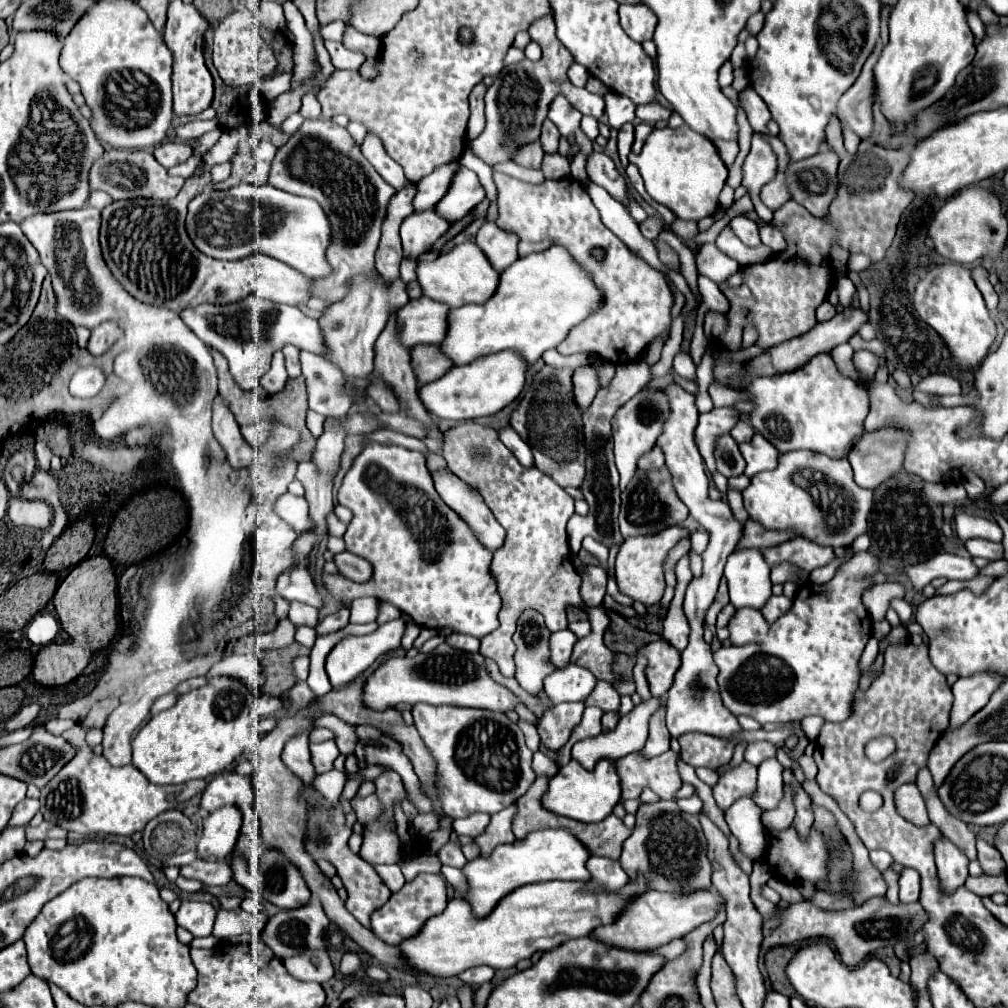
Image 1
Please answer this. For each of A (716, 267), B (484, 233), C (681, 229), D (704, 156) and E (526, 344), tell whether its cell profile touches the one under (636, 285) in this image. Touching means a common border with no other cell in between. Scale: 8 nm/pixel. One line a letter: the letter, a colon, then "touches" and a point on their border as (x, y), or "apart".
A: apart
B: touches (510, 232)
C: apart
D: apart
E: touches (583, 269)

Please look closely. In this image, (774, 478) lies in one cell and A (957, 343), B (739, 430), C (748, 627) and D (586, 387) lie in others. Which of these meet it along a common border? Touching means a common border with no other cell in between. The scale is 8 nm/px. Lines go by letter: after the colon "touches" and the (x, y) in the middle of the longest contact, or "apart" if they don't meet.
A: apart
B: apart
C: apart
D: apart

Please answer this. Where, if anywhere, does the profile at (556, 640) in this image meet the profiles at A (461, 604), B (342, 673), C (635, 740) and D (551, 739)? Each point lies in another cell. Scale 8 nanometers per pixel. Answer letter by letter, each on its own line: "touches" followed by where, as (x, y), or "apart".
A: apart
B: apart
C: apart
D: apart

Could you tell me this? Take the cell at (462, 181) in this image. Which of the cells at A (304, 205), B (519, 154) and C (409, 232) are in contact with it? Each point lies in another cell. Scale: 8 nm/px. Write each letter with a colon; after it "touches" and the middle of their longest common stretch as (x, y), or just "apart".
A: apart
B: apart
C: touches (441, 216)

